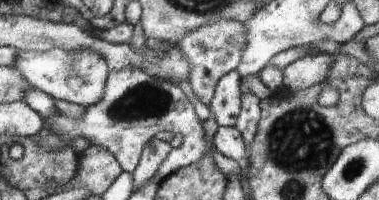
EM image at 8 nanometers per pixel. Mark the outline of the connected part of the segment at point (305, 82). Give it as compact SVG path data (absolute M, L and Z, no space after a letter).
M320 54L295 60L283 70L282 85L292 92L299 92L323 82L331 70L333 56Z

